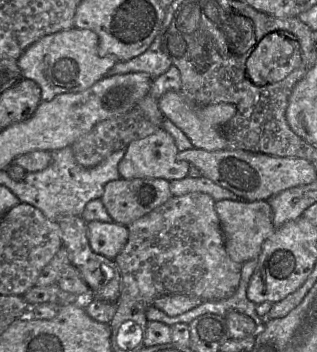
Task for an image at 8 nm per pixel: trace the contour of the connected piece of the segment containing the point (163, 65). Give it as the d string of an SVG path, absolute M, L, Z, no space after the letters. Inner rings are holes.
M159 33L142 54L127 61L116 61L107 75L145 72L153 79L164 74L172 66L172 62L161 48L161 38L162 34Z

